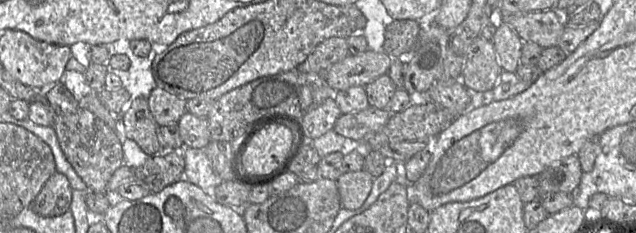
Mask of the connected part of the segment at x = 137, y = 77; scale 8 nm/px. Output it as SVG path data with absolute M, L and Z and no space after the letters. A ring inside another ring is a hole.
M129 52L129 54L126 53L126 55L128 56L131 62L128 70L126 71L109 70L109 71L113 71L116 75L119 76L122 82L122 86L125 88L125 90L128 91L132 99L135 99L135 98L148 99L151 92L155 88L157 88L156 82L152 74L153 56L148 55L147 57L138 57L133 55L131 52Z

